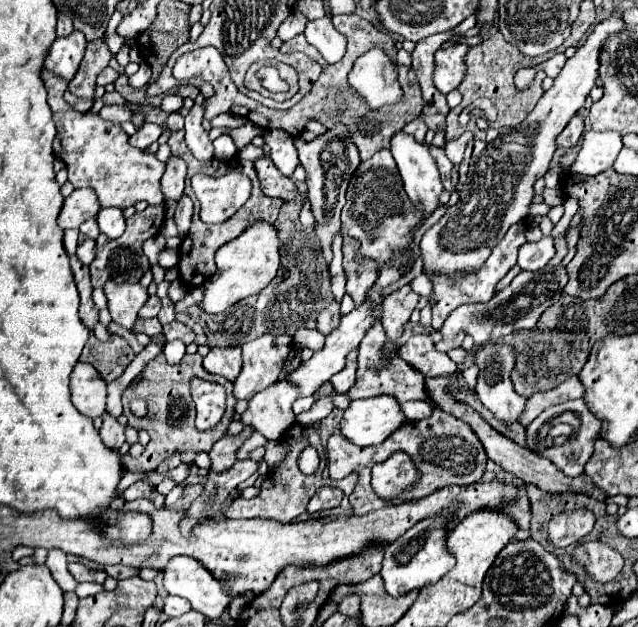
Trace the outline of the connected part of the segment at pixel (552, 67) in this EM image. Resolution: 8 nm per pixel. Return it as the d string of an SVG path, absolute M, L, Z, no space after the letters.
M559 53L559 55L555 55L553 59L549 59L547 63L543 63L541 67L543 67L543 71L547 73L547 77L553 77L555 79L555 75L559 75L559 71L563 69L567 59L565 59L565 55L563 53Z

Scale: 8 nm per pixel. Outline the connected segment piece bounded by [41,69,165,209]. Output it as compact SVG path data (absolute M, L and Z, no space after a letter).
M43 69L41 71L43 85L49 93L49 107L53 111L53 119L57 123L57 137L53 141L55 155L65 163L69 171L69 181L73 187L91 187L97 193L97 201L107 203L101 207L119 207L127 209L137 201L145 199L149 205L159 205L165 201L161 193L161 177L165 165L155 157L155 153L147 153L129 145L127 133L119 123L111 123L99 117L99 113L79 113L71 109L63 99L63 77Z

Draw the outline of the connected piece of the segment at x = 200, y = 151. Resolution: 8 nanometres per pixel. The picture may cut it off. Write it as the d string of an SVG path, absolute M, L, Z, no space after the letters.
M195 103L185 117L185 143L199 161L213 159L213 143L209 133L203 129L203 103Z

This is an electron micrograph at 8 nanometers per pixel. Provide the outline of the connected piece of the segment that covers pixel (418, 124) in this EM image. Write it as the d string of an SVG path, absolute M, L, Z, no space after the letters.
M415 117L411 123L407 123L403 127L403 131L407 131L409 135L413 135L419 143L425 141L425 133L427 133L427 125L423 123L423 117Z

